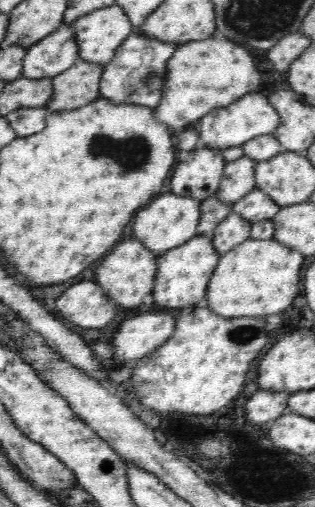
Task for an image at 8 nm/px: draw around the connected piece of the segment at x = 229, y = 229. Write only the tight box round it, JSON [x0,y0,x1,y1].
[212,212,251,256]

